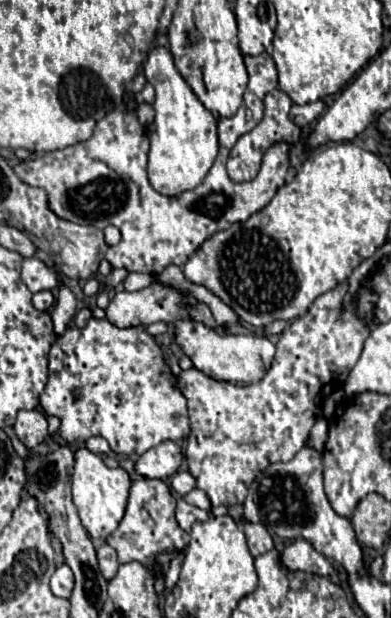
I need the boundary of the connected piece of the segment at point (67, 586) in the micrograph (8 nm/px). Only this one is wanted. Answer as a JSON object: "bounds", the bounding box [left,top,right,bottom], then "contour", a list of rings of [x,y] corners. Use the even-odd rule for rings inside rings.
{"bounds":[51,564,73,598],"contour":[[[67,564],[59,566],[51,576],[51,592],[59,598],[69,598],[73,592],[73,572]]]}

